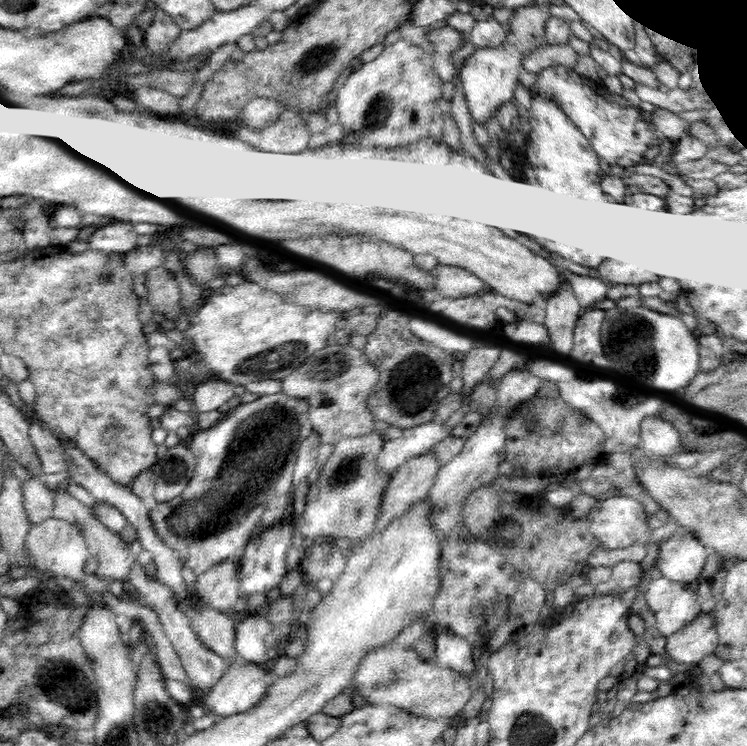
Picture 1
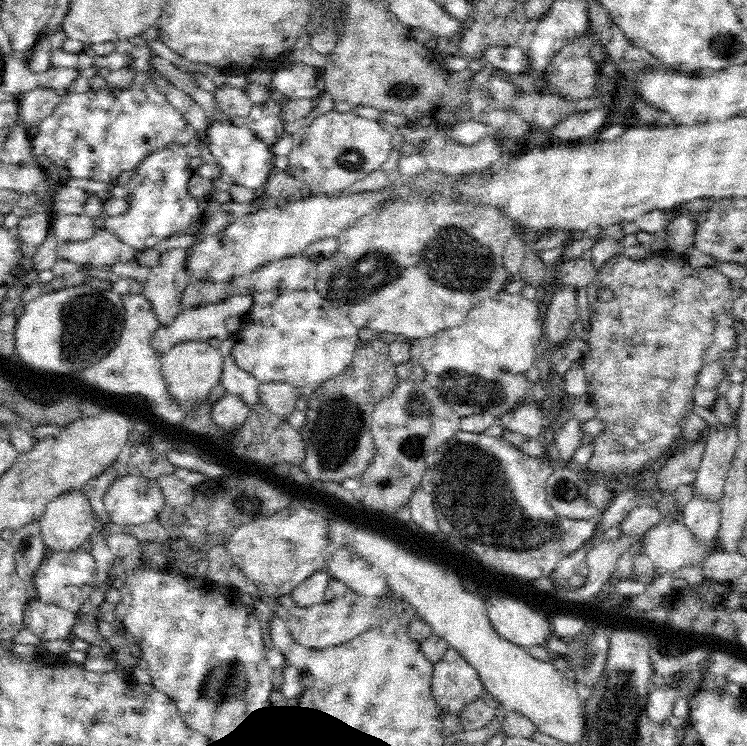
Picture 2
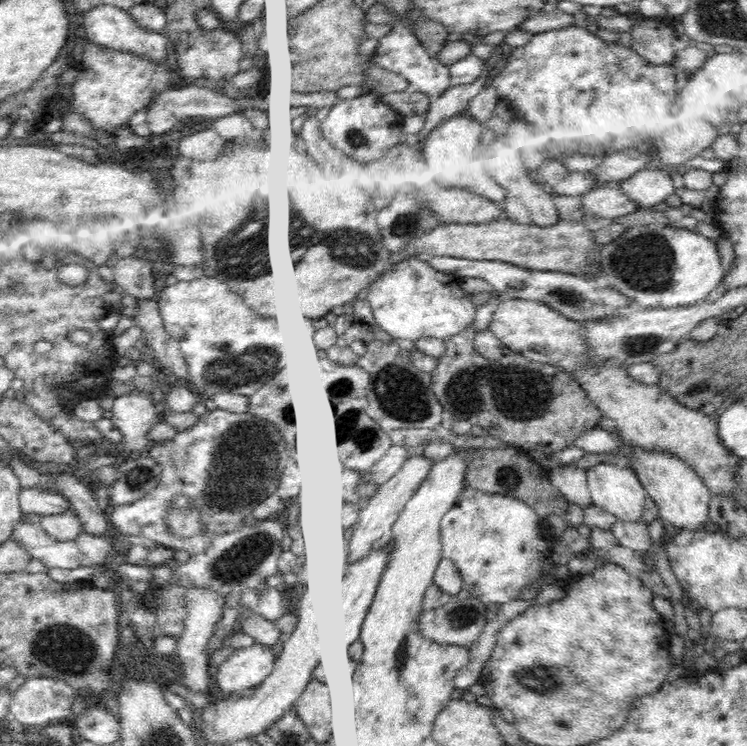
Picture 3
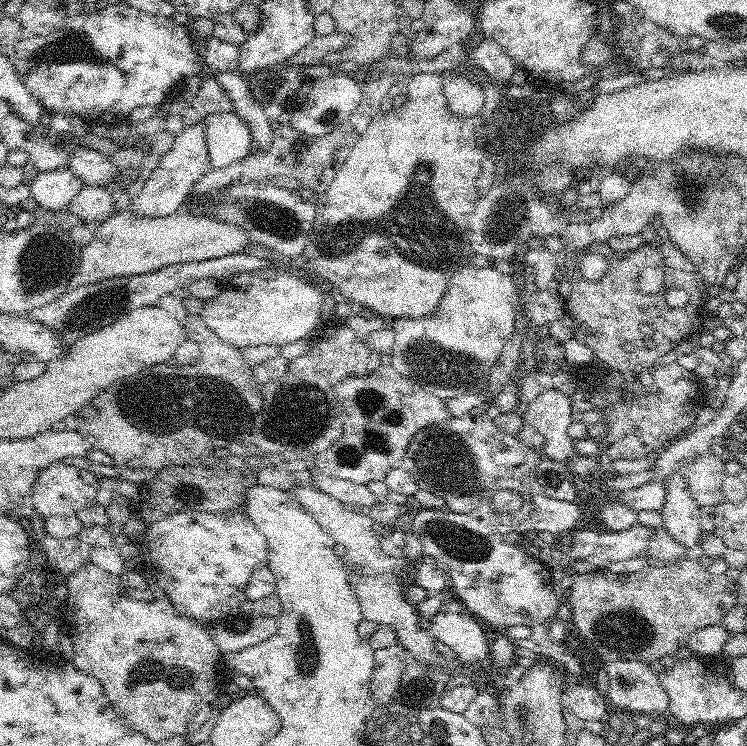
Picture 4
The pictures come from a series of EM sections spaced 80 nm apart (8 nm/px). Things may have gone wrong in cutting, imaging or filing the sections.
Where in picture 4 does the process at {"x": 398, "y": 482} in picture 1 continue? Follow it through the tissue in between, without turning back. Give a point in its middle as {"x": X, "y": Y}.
{"x": 352, "y": 530}

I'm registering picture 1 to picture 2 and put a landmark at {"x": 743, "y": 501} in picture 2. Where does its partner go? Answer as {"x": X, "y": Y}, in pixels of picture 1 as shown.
{"x": 2, "y": 496}

